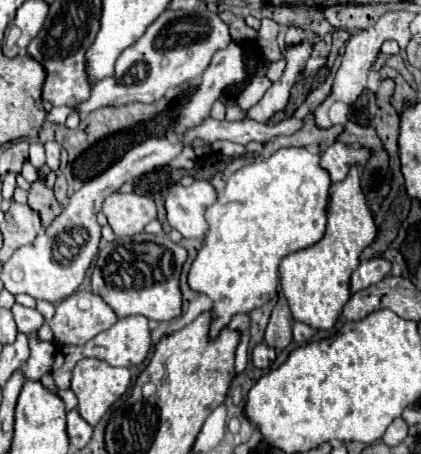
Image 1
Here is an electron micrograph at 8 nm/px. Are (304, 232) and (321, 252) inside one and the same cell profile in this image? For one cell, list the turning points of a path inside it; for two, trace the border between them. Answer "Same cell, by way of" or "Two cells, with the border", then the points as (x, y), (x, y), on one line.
Two cells, with the border (279, 291), (279, 266), (282, 259), (290, 255), (290, 253), (295, 253), (315, 245), (324, 237), (327, 227), (329, 190), (333, 183)

